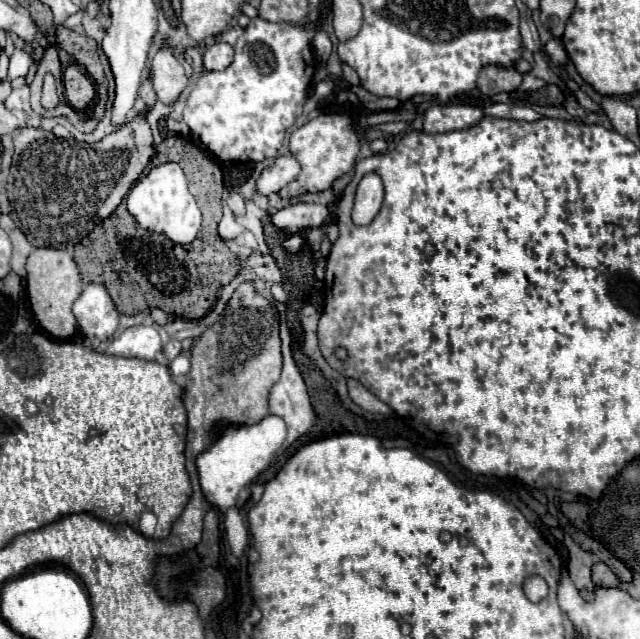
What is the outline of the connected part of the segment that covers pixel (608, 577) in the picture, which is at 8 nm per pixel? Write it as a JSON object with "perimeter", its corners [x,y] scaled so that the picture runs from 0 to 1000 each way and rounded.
{"perimeter":[[[928,881],[925,884],[925,909],[934,919],[969,919],[972,915],[947,881]]]}

